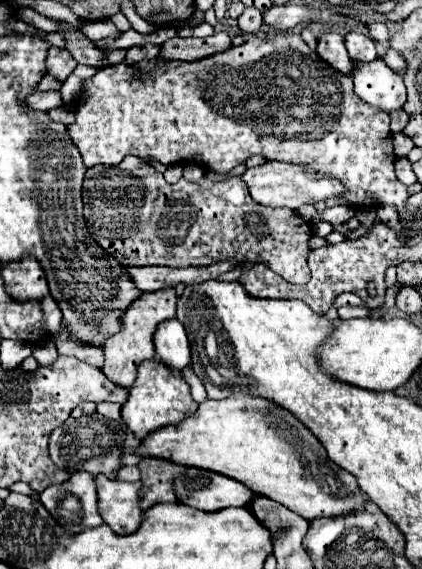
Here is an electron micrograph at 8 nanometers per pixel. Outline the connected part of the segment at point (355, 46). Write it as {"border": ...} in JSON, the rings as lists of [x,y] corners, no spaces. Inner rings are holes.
{"border":[[[352,31],[344,37],[344,43],[346,43],[346,49],[354,61],[374,61],[378,57],[376,43],[364,33]]]}

